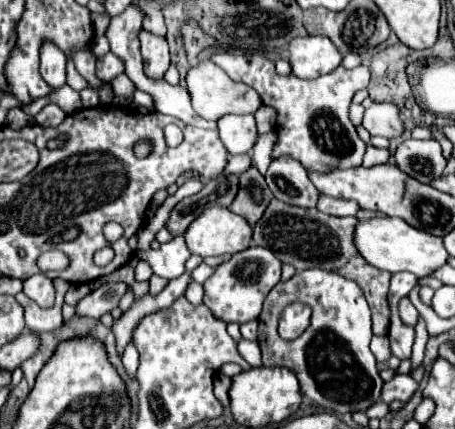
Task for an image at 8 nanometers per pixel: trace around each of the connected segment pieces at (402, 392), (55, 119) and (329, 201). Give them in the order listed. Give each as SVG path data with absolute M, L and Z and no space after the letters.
M396 375L392 381L384 383L382 401L386 401L386 403L392 403L392 401L406 403L406 401L412 399L416 389L418 389L418 383L410 375Z
M49 103L34 117L34 120L43 127L57 127L65 117L66 114L58 105Z
M320 195L320 199L318 199L318 211L328 213L328 215L338 215L338 217L356 215L358 209L360 209L360 207L358 207L356 201L334 199L334 197L328 197L328 195Z

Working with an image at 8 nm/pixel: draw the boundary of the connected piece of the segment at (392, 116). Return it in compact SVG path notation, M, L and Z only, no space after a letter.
M374 103L366 109L362 125L370 131L370 135L380 135L386 139L400 137L404 129L404 121L400 117L400 109L394 103Z

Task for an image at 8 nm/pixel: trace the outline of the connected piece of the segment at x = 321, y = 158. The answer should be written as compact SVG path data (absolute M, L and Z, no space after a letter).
M218 49L213 52L210 57L218 67L222 67L234 81L242 81L248 87L256 89L264 101L264 105L270 105L278 111L278 141L272 149L272 159L274 157L296 157L296 161L300 161L306 169L314 169L314 171L330 171L330 169L348 169L348 167L356 167L362 163L362 155L366 151L364 141L358 137L356 127L352 125L350 117L348 117L348 109L352 103L352 97L356 91L366 89L370 83L370 71L364 65L358 65L354 69L346 69L346 67L338 67L314 81L304 81L298 77L280 77L274 69L274 63L270 59L266 59L263 54L243 54L233 51Z

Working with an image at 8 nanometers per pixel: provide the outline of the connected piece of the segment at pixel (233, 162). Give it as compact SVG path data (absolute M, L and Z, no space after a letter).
M234 155L234 157L230 157L230 161L226 165L226 173L240 175L246 169L250 169L250 165L252 165L252 157L250 155Z

